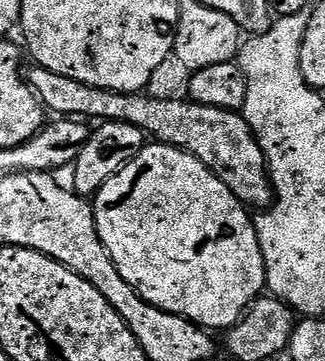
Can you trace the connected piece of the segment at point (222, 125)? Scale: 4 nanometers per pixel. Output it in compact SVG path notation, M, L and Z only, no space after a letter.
M38 64L32 65L32 70L28 69L25 74L25 81L31 87L31 91L38 96L48 111L51 110L55 116L62 116L67 120L98 120L99 122L124 122L133 124L141 128L144 135L151 134L156 143L165 146L175 146L179 150L187 150L201 164L205 164L237 196L237 200L248 208L260 206L266 208L275 200L275 190L271 187L271 172L267 168L267 158L259 147L259 141L255 139L255 134L251 131L250 124L242 113L233 110L222 110L221 108L209 108L190 100L179 101L153 99L146 92L137 94L126 94L125 92L113 92L112 90L102 90L93 88L89 84L81 84L81 80L69 80L69 76L61 76L61 72L49 72L49 68Z

